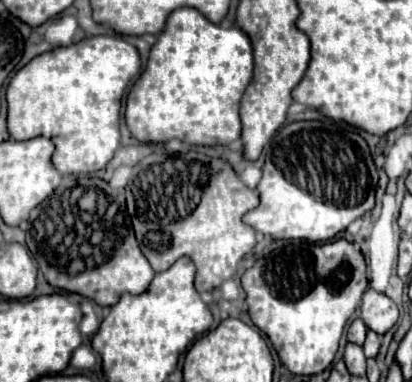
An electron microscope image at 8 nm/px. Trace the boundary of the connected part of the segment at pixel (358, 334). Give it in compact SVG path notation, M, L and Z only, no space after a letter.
M355 319L355 321L349 325L349 329L347 329L347 339L349 339L351 343L363 345L363 341L365 341L365 333L367 333L365 323L363 323L361 319Z

